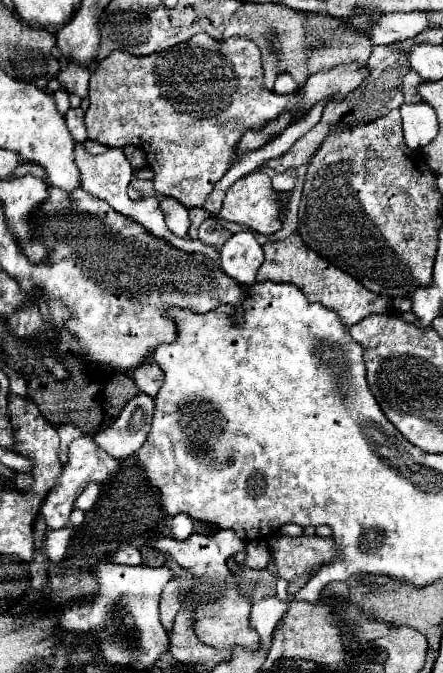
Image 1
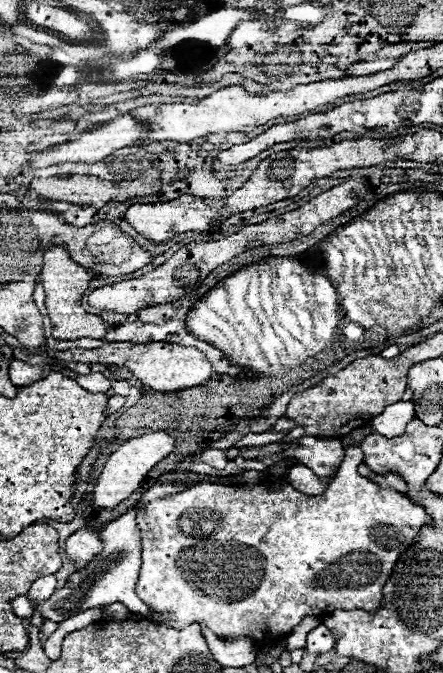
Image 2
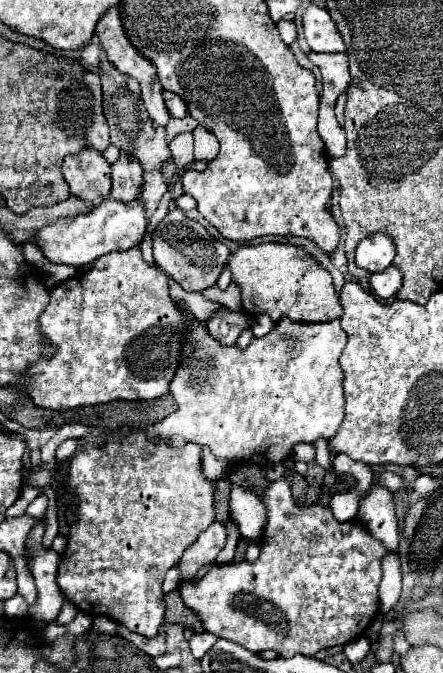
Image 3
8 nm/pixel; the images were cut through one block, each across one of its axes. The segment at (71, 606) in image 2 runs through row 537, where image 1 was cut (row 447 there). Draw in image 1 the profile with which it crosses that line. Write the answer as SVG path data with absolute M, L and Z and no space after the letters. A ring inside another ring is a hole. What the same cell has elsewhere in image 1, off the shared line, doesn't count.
M136 394L124 408L114 424L94 434L96 444L114 458L132 456L148 436L154 416L154 400L146 394Z

